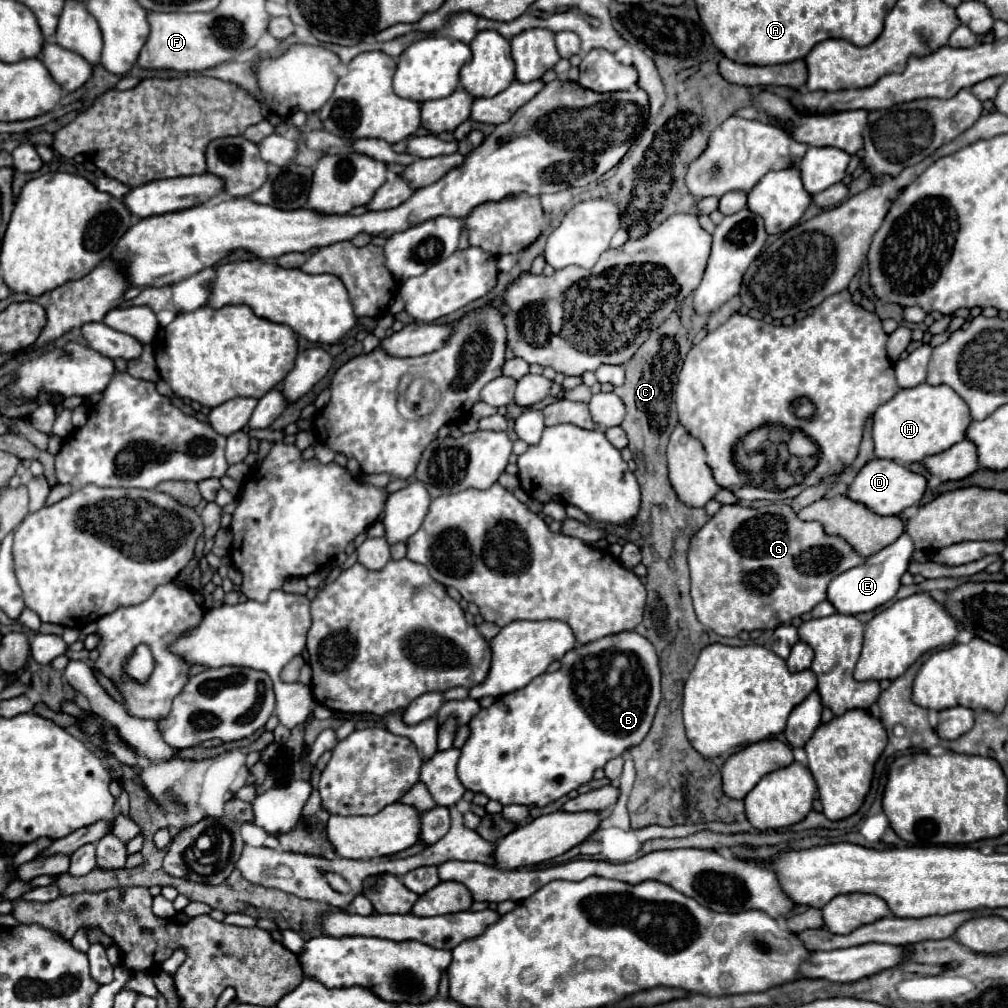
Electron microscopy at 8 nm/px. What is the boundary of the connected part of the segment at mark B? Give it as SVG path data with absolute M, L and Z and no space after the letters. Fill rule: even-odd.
M635 631L607 635L607 637L599 639L599 641L593 641L593 643L587 643L587 645L579 645L579 647L575 647L575 649L565 653L565 657L561 659L561 667L555 673L543 673L543 675L535 677L523 689L517 689L513 693L507 693L507 695L499 697L491 707L481 709L469 721L469 737L467 737L467 741L465 741L463 749L461 749L461 757L459 757L459 763L457 763L457 775L459 775L461 783L465 785L465 789L469 789L473 793L483 793L489 799L499 801L501 805L535 805L535 807L545 807L545 805L561 799L569 791L579 789L581 785L591 781L595 769L605 767L605 763L611 761L613 757L619 757L623 751L641 745L641 741L649 733L649 727L653 723L657 705L661 701L659 679L661 679L661 671L659 671L659 657L655 653L655 647L645 637L641 637Z

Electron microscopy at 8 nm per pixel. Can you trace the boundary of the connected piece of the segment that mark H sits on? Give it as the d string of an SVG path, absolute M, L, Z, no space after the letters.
M921 383L911 389L901 389L893 399L883 403L875 415L873 415L873 443L875 443L875 455L879 459L891 459L891 461L901 461L901 463L915 463L921 461L929 455L937 455L955 443L965 439L965 427L971 423L969 417L969 407L965 407L965 401L945 385L927 385Z

